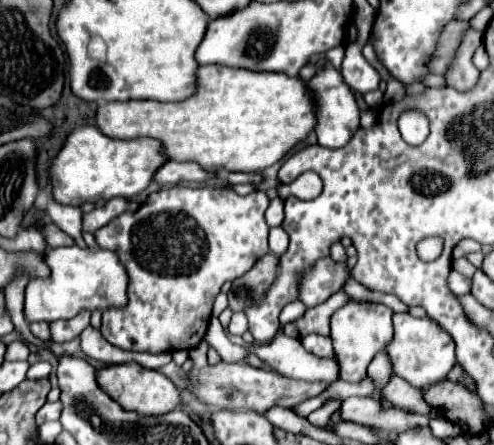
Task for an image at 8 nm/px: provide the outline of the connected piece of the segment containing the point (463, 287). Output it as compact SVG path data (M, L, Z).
M451 271L449 275L449 289L455 293L455 295L467 295L471 293L469 291L469 277L457 273L457 271Z

